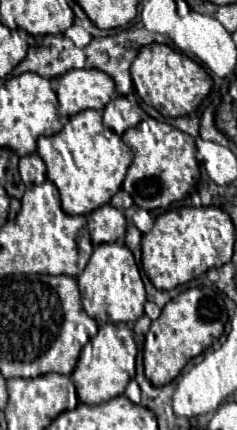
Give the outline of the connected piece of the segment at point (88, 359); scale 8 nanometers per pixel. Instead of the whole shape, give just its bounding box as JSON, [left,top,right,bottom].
[72,325,137,405]

